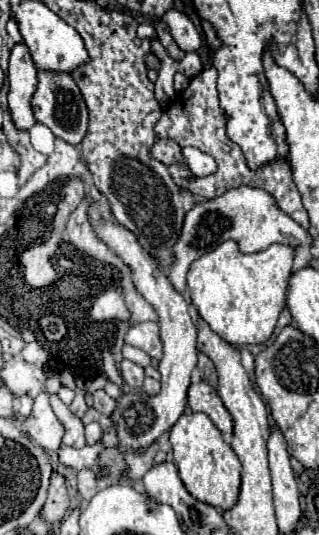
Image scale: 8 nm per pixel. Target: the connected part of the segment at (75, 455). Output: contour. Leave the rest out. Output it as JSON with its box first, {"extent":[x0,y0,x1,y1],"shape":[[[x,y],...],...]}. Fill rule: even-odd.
{"extent":[58,441,104,471],"shape":[[[98,441],[96,445],[92,445],[92,447],[88,447],[88,449],[60,447],[60,451],[58,451],[60,461],[62,461],[64,465],[76,469],[76,471],[80,471],[80,469],[90,469],[90,467],[96,465],[98,455],[100,455],[100,451],[104,449],[100,443],[102,443],[102,441]]]}

